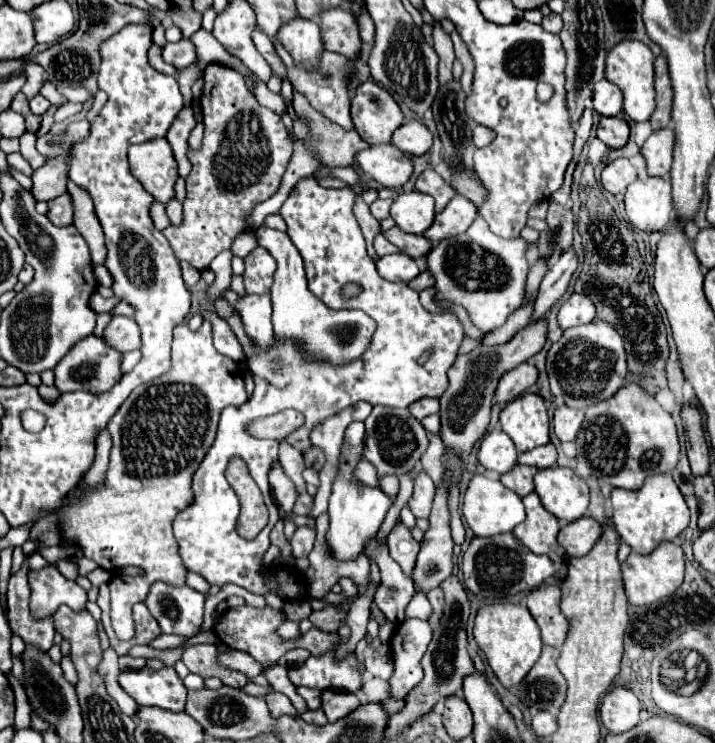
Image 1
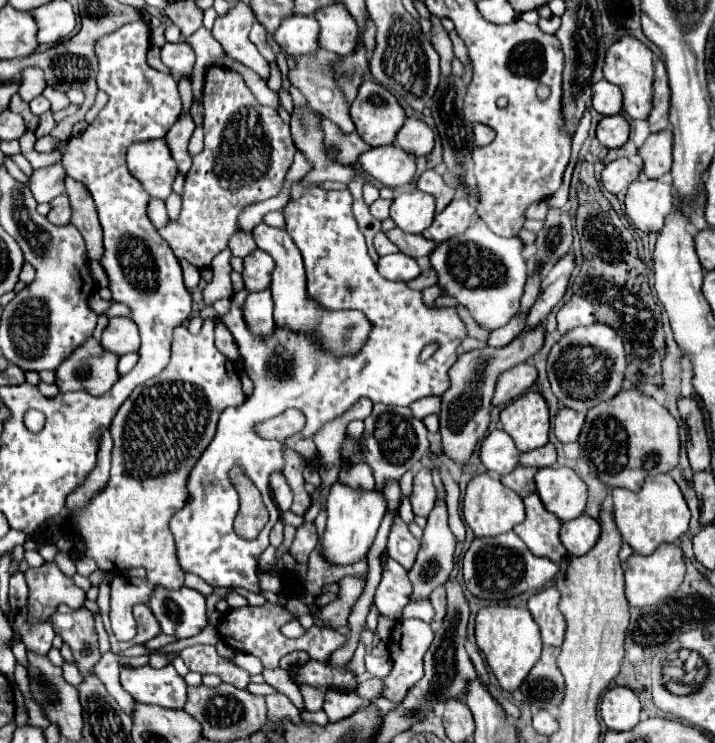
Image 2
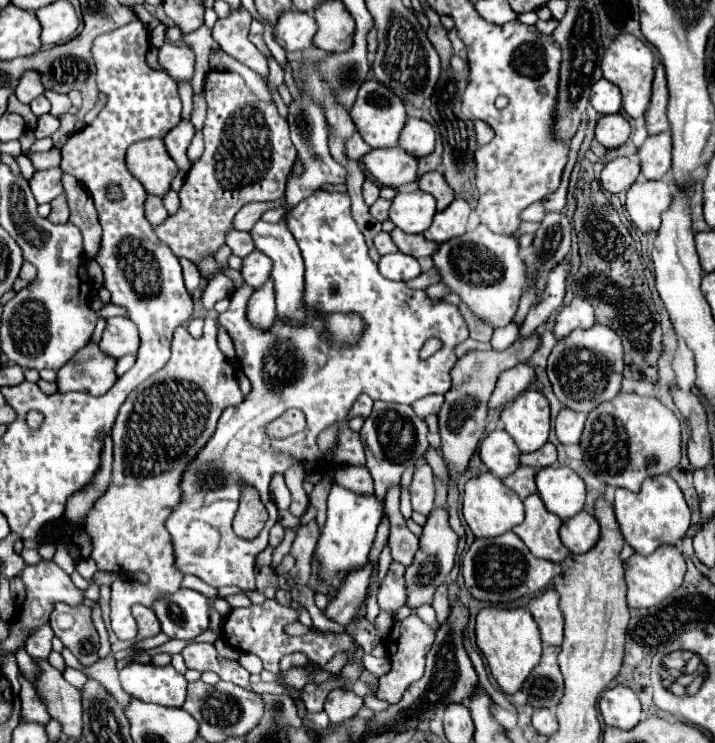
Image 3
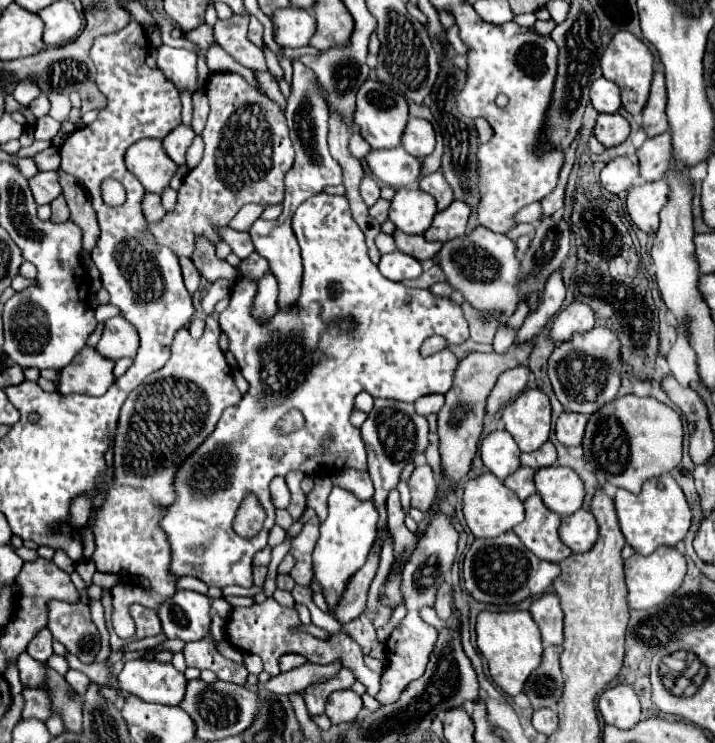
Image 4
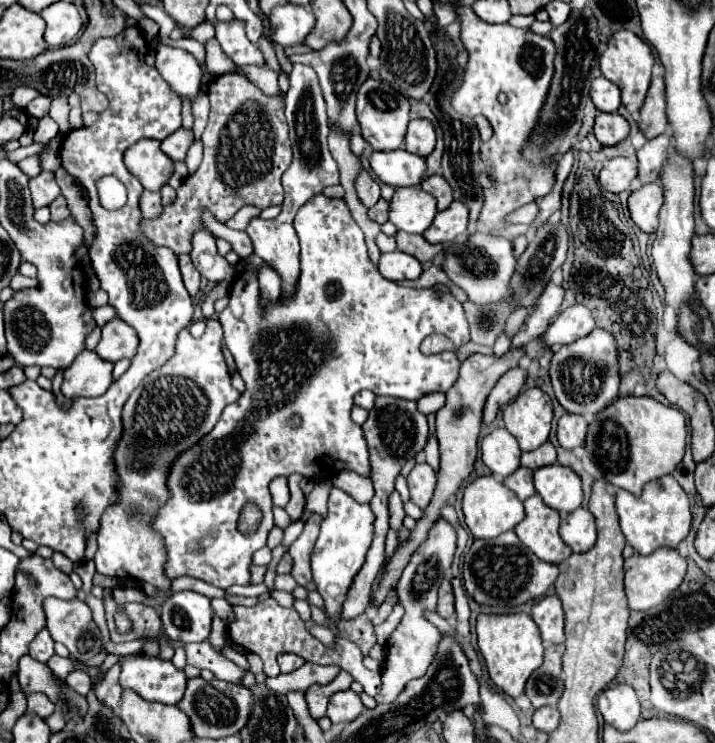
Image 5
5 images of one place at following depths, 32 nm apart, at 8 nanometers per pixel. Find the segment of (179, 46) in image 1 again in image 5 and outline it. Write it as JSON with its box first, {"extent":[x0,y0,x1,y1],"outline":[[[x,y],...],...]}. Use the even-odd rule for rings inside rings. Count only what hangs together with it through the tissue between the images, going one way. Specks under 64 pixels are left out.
{"extent":[156,46,200,100],"outline":[[[160,46],[156,52],[156,70],[180,98],[194,100],[200,90],[200,66],[190,52]]]}

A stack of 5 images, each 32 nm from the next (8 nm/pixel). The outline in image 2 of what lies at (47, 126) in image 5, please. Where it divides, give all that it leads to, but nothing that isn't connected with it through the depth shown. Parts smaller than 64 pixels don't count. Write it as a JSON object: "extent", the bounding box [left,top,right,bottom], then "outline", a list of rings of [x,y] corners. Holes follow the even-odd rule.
{"extent":[36,110,54,138],"outline":[[[48,110],[46,114],[42,114],[40,116],[40,126],[38,126],[38,130],[36,130],[36,136],[40,138],[40,136],[44,136],[44,134],[50,134],[50,130],[54,128],[54,118],[52,118],[52,110]]]}

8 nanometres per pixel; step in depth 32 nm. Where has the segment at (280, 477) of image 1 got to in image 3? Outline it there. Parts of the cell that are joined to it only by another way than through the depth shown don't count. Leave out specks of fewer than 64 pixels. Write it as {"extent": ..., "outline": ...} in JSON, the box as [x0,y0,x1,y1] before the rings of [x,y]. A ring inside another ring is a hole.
{"extent":[270,474,292,510],"outline":[[[282,474],[272,476],[272,482],[270,482],[270,492],[272,492],[272,500],[274,500],[274,504],[278,506],[278,510],[288,510],[288,508],[290,508],[292,494],[288,492],[288,486],[286,485]]]}

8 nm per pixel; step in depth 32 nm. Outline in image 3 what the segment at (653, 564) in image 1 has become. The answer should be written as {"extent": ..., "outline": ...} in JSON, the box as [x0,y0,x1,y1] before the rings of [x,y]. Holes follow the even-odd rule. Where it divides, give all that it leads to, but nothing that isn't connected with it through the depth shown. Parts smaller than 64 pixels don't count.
{"extent":[624,546,686,608],"outline":[[[660,546],[654,554],[642,556],[642,554],[632,554],[624,562],[626,570],[626,584],[628,584],[628,606],[630,608],[650,608],[660,604],[660,600],[672,596],[676,588],[680,588],[684,574],[686,574],[686,562],[682,552],[676,546]]]}

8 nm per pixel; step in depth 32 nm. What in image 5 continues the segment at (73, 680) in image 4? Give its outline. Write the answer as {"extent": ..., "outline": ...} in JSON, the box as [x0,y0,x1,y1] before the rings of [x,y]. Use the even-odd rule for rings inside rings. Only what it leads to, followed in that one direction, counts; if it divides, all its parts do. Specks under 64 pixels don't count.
{"extent":[66,670,92,696],"outline":[[[80,670],[70,672],[70,674],[66,676],[66,684],[68,684],[74,692],[78,692],[80,696],[86,696],[86,692],[92,688],[92,680],[88,678],[86,672],[80,672]]]}

